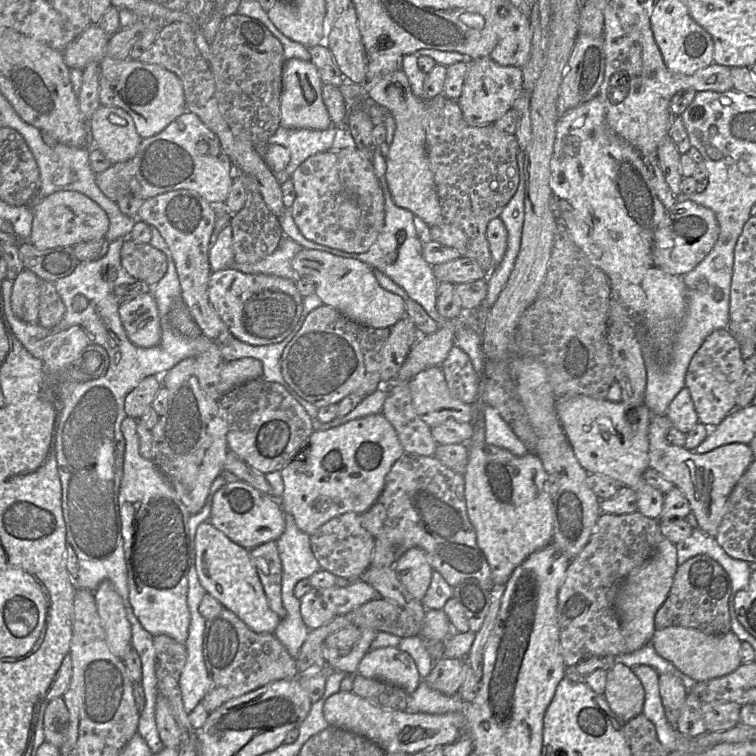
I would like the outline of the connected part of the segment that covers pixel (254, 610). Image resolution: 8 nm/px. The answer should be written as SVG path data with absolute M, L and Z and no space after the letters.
M204 521L196 530L195 552L198 579L206 592L236 614L252 631L274 633L281 618L269 606L249 550L232 542L210 521Z

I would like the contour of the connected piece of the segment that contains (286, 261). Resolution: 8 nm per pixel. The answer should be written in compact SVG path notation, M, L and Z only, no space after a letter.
M284 235L272 254L257 263L233 264L233 269L246 274L272 275L296 281L292 260L302 249L301 245Z

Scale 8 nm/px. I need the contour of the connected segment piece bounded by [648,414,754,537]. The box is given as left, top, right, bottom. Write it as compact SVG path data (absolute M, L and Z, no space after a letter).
M652 414L649 424L649 468L674 484L686 496L691 513L696 517L698 527L706 534L715 537L724 516L728 497L734 486L754 461L749 444L730 443L712 451L697 454L670 444L657 424L657 417Z

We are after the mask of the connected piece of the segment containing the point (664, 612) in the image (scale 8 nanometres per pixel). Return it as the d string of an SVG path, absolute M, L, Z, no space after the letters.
M697 555L677 567L669 594L654 617L656 630L678 626L708 635L731 631L729 596L731 581L725 570L707 555Z

